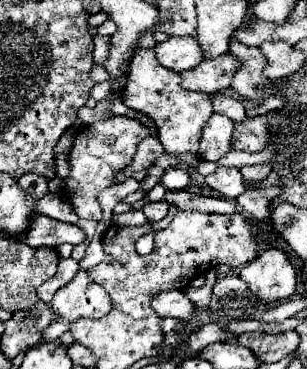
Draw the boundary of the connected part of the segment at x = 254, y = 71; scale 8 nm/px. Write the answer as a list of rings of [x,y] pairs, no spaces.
[[[232,37],[230,53],[242,63],[230,85],[234,91],[238,91],[246,101],[256,101],[256,103],[274,95],[268,89],[258,89],[262,83],[266,83],[266,79],[262,77],[262,71],[266,67],[266,57],[258,47],[242,45],[242,43],[234,41],[234,37]]]

